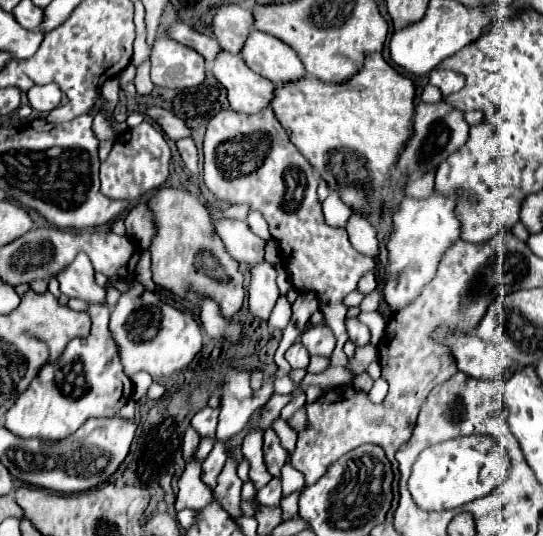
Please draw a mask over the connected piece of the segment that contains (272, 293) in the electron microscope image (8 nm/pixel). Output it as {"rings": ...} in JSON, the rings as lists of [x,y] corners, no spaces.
{"rings":[[[258,262],[250,268],[250,284],[248,284],[248,304],[250,312],[262,320],[268,320],[280,292],[276,286],[276,270],[270,262]]]}

